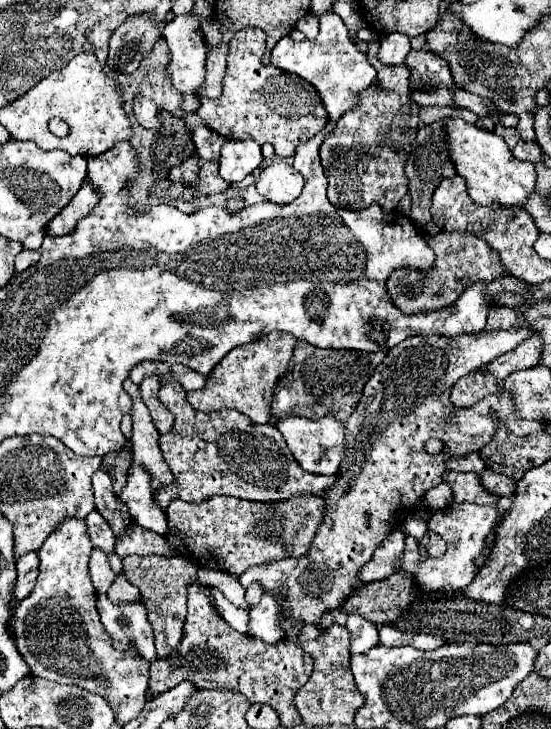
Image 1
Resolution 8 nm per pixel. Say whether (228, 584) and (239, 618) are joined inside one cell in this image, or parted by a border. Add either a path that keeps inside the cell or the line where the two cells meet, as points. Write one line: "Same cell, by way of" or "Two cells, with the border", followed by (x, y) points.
Two cells, with the border (212, 587), (221, 590), (222, 595), (225, 595), (225, 598), (229, 600), (230, 603), (236, 604), (241, 608), (250, 609)

